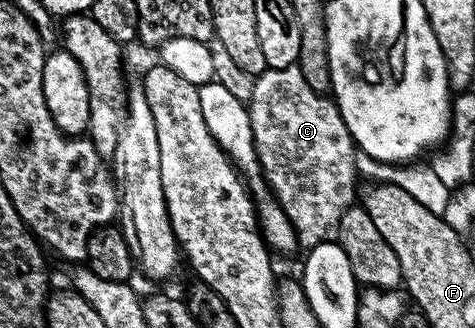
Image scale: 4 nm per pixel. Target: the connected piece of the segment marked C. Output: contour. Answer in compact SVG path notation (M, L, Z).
M298 64L289 68L267 69L265 73L258 75L253 96L246 105L249 120L252 121L253 144L256 146L263 178L288 217L289 224L295 229L298 245L310 248L332 241L341 224L341 216L357 198L357 147L351 139L349 128L345 128L345 120L338 106L327 94L313 92L313 88L305 84L305 76L301 76Z

